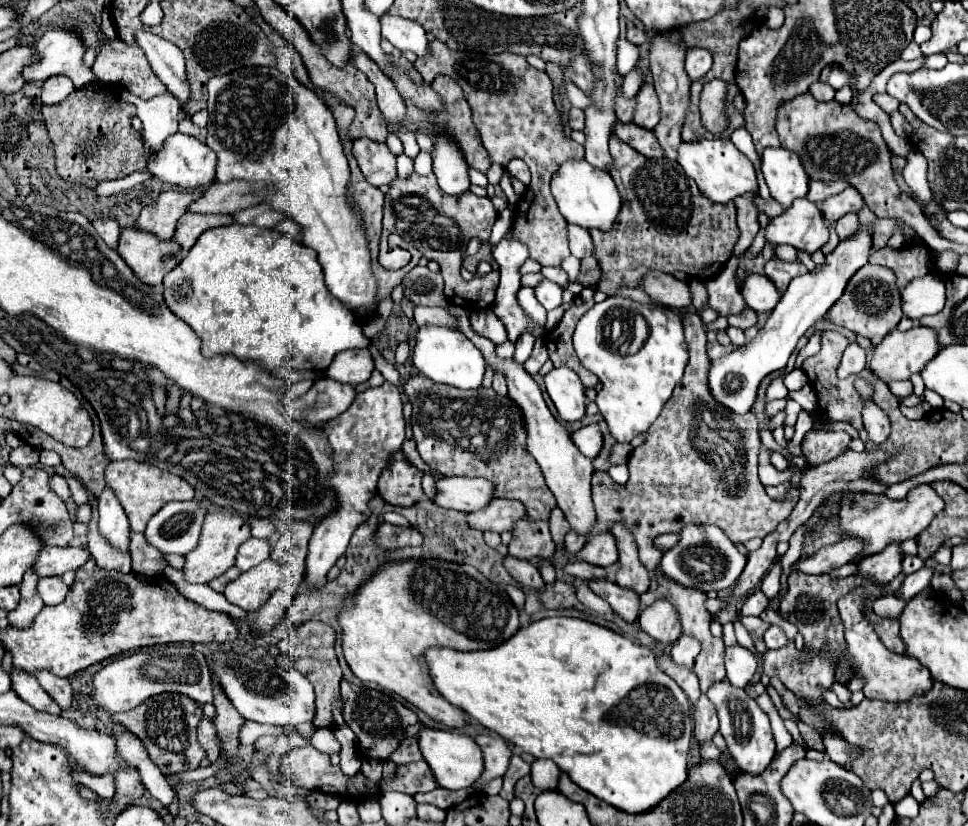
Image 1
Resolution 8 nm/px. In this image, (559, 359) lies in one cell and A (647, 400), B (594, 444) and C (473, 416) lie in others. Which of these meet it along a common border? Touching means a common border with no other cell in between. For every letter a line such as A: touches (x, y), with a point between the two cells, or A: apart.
A: touches (581, 360)
B: apart
C: apart

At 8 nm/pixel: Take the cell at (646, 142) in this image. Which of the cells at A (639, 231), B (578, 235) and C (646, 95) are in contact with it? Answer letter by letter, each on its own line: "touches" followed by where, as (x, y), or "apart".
A: touches (633, 147)
B: apart
C: touches (641, 126)

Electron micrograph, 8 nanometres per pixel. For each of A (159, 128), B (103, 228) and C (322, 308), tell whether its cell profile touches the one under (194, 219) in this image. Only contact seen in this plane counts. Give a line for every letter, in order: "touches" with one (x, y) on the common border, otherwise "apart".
A: apart
B: apart
C: touches (205, 231)

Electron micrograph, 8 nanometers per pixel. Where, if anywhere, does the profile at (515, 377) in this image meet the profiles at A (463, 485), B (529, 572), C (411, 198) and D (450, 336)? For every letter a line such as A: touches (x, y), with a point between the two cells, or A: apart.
A: apart
B: apart
C: touches (460, 307)
D: touches (473, 344)

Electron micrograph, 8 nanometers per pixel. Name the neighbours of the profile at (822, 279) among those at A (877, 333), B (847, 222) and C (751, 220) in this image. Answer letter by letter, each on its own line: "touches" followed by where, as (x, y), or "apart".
A: touches (845, 287)
B: touches (853, 236)
C: apart

